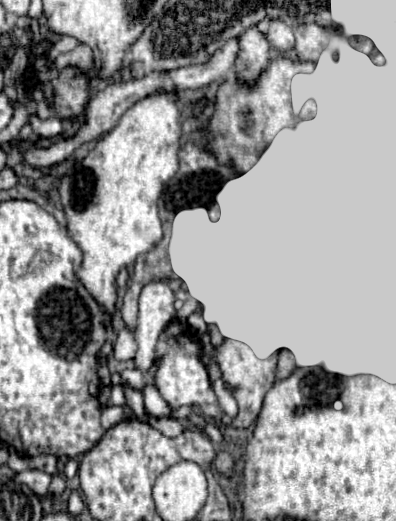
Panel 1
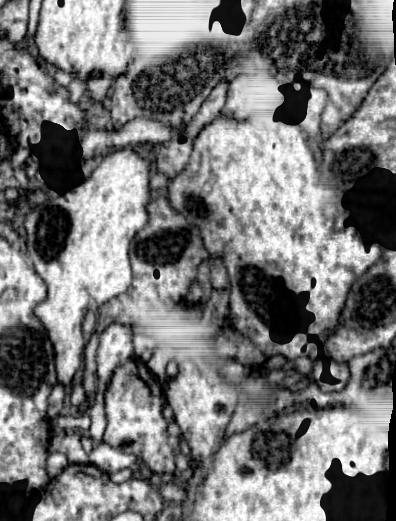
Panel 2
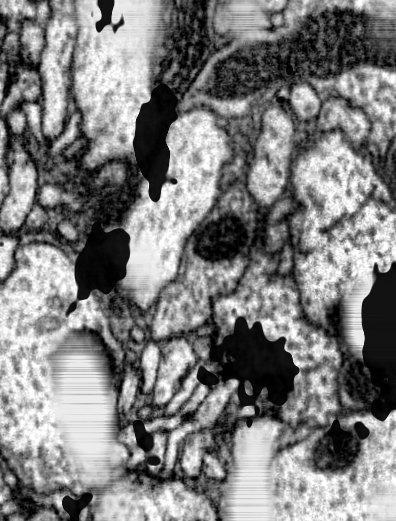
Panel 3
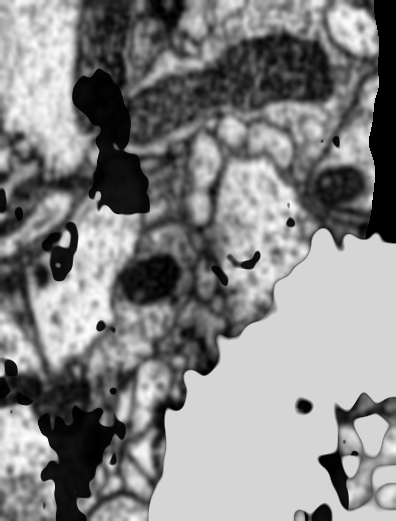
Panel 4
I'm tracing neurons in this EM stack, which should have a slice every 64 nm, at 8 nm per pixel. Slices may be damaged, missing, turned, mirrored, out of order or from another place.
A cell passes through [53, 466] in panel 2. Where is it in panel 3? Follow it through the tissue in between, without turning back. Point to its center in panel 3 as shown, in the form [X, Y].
[137, 456]

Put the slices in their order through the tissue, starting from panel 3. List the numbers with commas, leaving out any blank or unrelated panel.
3, 4, 1, 2

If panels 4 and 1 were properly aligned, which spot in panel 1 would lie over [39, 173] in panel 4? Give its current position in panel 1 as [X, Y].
[85, 82]

